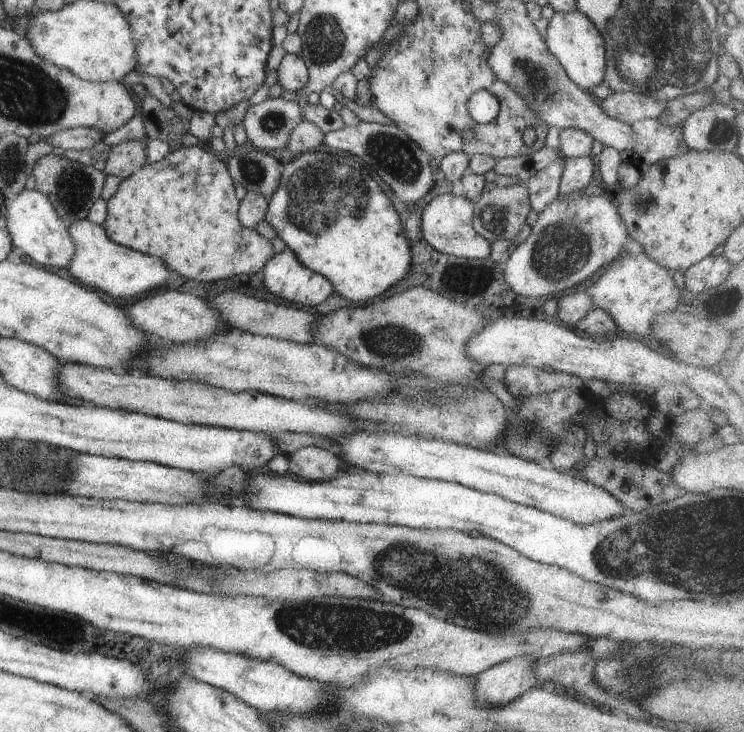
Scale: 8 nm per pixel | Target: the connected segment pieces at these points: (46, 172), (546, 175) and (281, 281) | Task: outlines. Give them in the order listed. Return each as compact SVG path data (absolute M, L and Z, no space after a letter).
M50 154L36 161L33 175L36 178L35 189L50 199L60 218L72 224L88 216L90 208L101 196L107 174L64 156Z
M559 156L556 161L540 169L527 182L531 208L536 210L538 215L559 196L565 162L566 159Z
M292 249L276 253L264 266L264 284L276 298L286 298L306 306L316 306L334 292L333 284L307 269Z

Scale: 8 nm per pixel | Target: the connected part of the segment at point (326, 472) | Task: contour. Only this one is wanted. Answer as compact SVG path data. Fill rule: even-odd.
M317 445L299 448L288 458L292 474L305 481L329 481L340 471L340 458Z

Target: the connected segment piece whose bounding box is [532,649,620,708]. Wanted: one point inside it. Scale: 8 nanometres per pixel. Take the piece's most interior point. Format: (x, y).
(574, 671)

